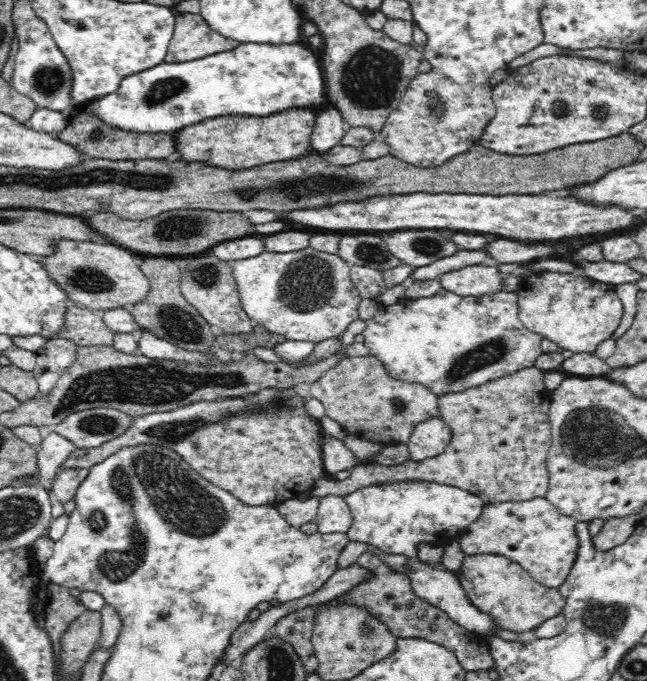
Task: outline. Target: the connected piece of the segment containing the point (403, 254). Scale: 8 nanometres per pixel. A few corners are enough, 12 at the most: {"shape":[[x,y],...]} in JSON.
{"shape":[[454,230],[382,234],[390,252],[416,267],[456,254]]}

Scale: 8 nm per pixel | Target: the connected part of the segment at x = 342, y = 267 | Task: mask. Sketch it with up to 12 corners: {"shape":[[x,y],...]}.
{"shape":[[305,248],[227,260],[255,324],[342,337],[362,296],[350,264]]}

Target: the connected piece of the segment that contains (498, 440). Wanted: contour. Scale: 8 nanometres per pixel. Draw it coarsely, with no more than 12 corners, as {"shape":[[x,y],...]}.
{"shape":[[546,373],[440,396],[452,441],[358,463],[312,496],[432,481],[486,505],[545,497]]}

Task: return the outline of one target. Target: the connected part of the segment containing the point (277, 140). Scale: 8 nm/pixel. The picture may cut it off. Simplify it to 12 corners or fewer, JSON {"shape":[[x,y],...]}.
{"shape":[[312,105],[177,132],[182,159],[232,170],[307,154]]}

